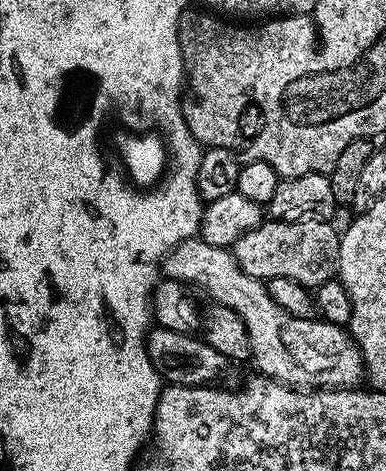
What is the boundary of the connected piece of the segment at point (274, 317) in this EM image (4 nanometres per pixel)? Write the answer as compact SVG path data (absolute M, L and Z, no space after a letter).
M200 237L183 241L166 255L163 275L166 279L174 279L184 285L194 283L197 287L205 287L213 303L227 305L227 309L233 309L239 315L251 341L251 363L257 366L256 370L265 378L274 379L276 383L284 383L285 386L294 389L353 389L360 384L357 382L363 379L361 351L346 328L326 323L320 317L296 319L279 309L279 305L271 301L268 286L262 280L251 277L243 273L243 269L239 269L230 248L207 245L207 241Z

